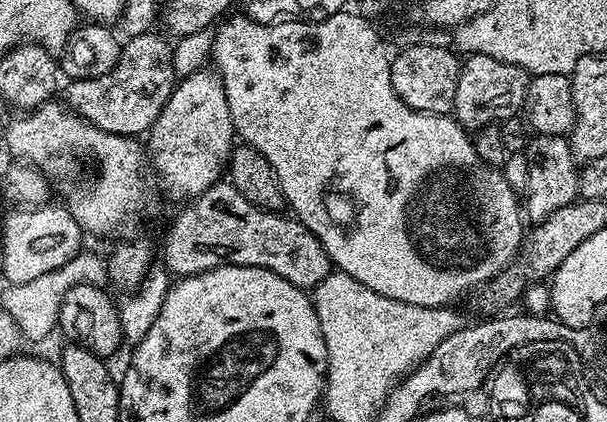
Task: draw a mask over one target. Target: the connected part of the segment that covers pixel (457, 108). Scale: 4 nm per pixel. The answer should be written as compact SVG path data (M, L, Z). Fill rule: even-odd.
M483 54L469 55L461 63L462 71L456 80L456 98L452 117L455 122L467 130L477 132L497 123L497 118L510 118L521 111L526 104L526 92L531 75L516 64L504 64L504 60L496 60Z

